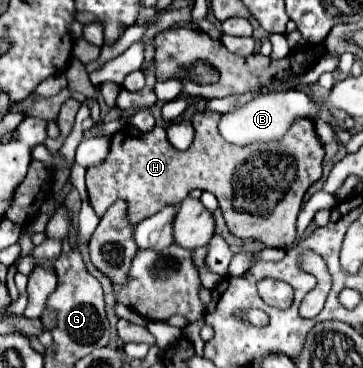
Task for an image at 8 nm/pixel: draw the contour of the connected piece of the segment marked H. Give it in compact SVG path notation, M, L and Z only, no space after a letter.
M198 112L192 116L194 126L194 142L188 150L176 150L168 140L164 128L156 126L152 132L142 134L134 126L126 124L112 136L112 148L108 158L90 170L86 170L86 186L88 186L88 200L94 212L102 218L104 212L116 202L124 200L128 204L128 222L132 226L140 224L144 218L160 212L164 206L178 206L190 190L200 188L212 192L224 212L226 226L232 234L244 240L260 240L270 248L290 248L296 242L296 218L300 212L302 196L306 194L308 186L322 176L322 158L324 158L324 144L320 142L314 122L308 118L298 118L290 128L290 134L282 138L282 142L266 142L254 146L234 146L226 142L218 134L218 112Z

